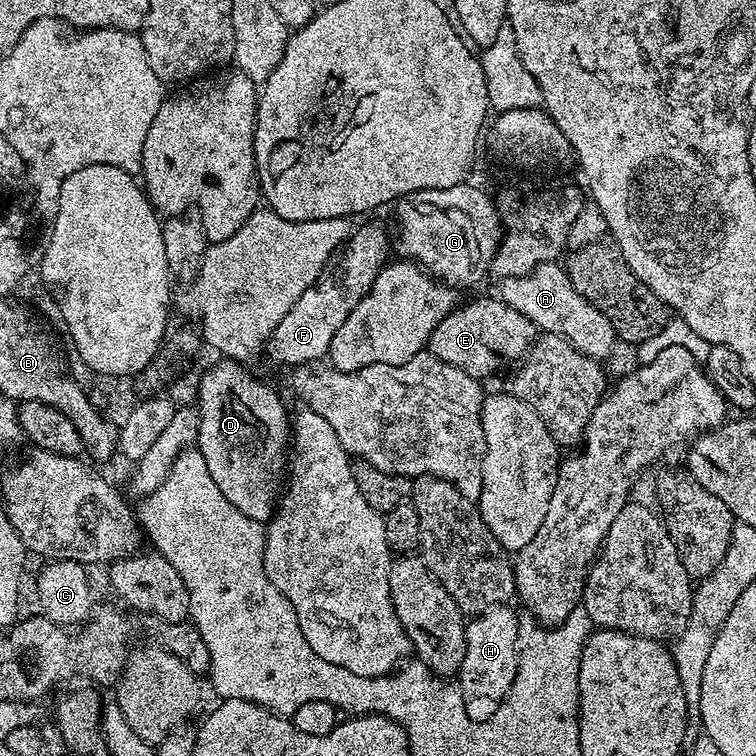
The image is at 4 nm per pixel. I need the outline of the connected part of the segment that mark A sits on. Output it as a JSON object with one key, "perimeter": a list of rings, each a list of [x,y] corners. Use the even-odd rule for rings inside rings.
{"perimeter":[[[539,263],[521,276],[503,277],[499,284],[498,296],[505,304],[518,310],[518,314],[530,318],[530,322],[541,333],[561,336],[590,359],[604,362],[611,354],[612,347],[618,344],[618,337],[606,314],[602,314],[593,304],[586,302],[586,298],[582,298],[578,290],[574,290],[567,271],[559,263]]]}

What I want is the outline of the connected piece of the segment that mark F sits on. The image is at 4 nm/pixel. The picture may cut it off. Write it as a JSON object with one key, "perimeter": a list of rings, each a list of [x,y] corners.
{"perimeter":[[[368,228],[365,232],[353,231],[351,238],[354,240],[350,249],[342,252],[344,258],[344,280],[337,282],[333,288],[320,288],[313,286],[307,288],[286,310],[286,318],[278,322],[278,326],[272,332],[270,352],[280,364],[300,364],[296,366],[308,366],[311,360],[325,359],[328,356],[328,348],[334,342],[334,334],[338,334],[338,326],[350,318],[354,306],[366,298],[366,294],[374,286],[378,274],[389,263],[388,248],[390,252],[390,236],[380,228]]]}

